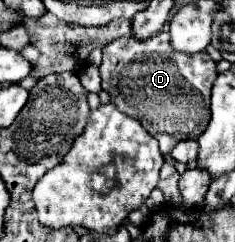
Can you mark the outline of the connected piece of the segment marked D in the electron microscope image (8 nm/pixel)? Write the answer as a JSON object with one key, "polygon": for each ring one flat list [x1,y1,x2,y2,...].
{"polygon":[[161,30,159,34,145,38,145,40,135,40,131,36,123,36,123,38,109,42,103,48,103,62,99,66,99,72,101,72,101,80,103,80,103,90,109,92,111,102,123,114,137,118,141,122,141,126,153,138,157,138,163,154,169,154,179,140,199,138,211,120,209,96,211,96,211,86,217,78,215,62,211,60,211,56,207,52,183,54,183,52,171,50,169,32,165,32,165,30]]}

